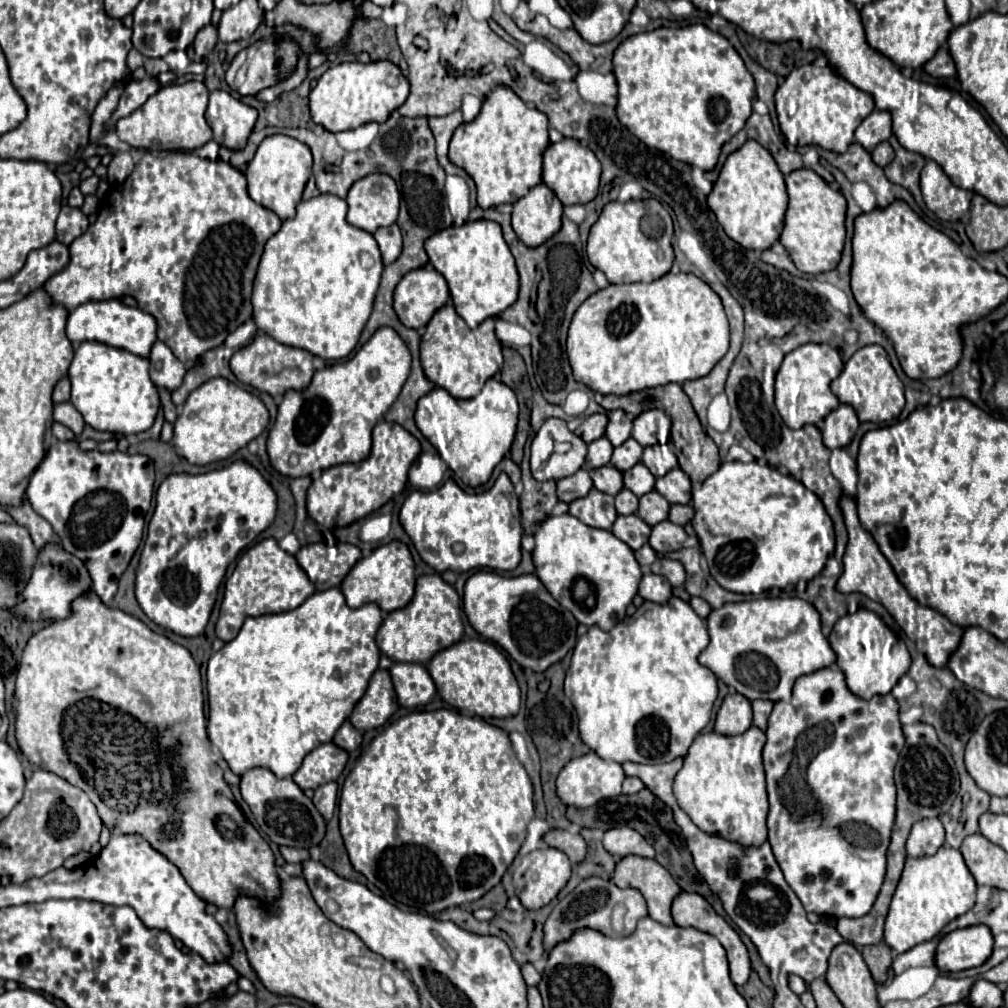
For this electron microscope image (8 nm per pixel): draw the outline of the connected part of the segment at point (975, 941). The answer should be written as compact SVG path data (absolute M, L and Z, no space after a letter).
M969 926L949 932L937 948L937 968L941 972L959 972L981 966L993 952L993 934L987 926Z

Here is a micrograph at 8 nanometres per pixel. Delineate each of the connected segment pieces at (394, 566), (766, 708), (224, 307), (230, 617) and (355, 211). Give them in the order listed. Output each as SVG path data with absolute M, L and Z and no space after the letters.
M399 540L379 546L369 558L361 558L361 562L353 566L353 570L345 576L341 590L351 608L359 608L369 602L377 604L383 612L405 608L415 594L415 564L409 548Z
M753 700L753 724L765 732L767 718L773 710L773 702L769 700Z
M145 152L141 162L135 166L135 170L123 182L121 207L116 207L116 204L110 205L110 207L101 210L97 220L79 238L73 240L73 244L69 246L69 264L65 266L65 270L57 272L53 278L49 278L45 282L45 290L49 292L53 302L67 306L67 310L75 310L77 306L81 306L85 302L111 300L111 298L119 298L123 294L133 296L141 310L145 310L145 312L155 316L155 320L159 324L159 330L157 330L159 340L163 344L167 344L173 350L173 354L183 364L191 364L197 358L201 358L207 350L221 346L225 342L225 338L229 336L229 332L233 332L237 326L241 326L243 322L247 322L251 318L251 290L253 290L253 278L255 278L255 272L257 272L257 266L259 266L259 258L263 254L265 242L281 228L281 220L279 220L279 216L275 212L255 204L249 198L247 180L237 168L229 166L223 160L215 160L215 162L203 160L203 158L199 158L199 156L191 154L191 152L185 152L185 154L171 152L167 158L155 158L153 154Z
M265 538L251 546L235 566L235 572L225 581L225 596L217 620L217 636L225 642L233 640L247 616L263 616L273 612L287 612L301 606L315 592L313 582L301 570L293 554L279 548L275 538Z
M369 174L357 180L347 196L349 224L375 232L381 226L391 226L399 214L399 190L391 176L387 174Z

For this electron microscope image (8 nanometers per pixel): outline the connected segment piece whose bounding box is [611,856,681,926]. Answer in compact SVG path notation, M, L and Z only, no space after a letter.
M629 856L617 862L615 874L611 878L619 888L635 888L643 894L649 916L663 926L673 926L671 902L679 896L681 888L661 864L651 858Z

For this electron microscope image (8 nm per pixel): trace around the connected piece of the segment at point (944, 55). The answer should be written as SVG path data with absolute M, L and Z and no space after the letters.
M941 48L927 64L925 64L925 72L937 78L945 78L945 76L955 76L955 62L949 54L947 48Z

